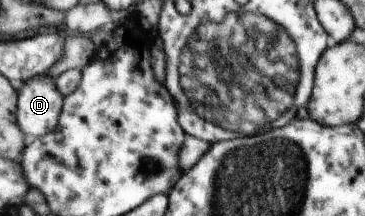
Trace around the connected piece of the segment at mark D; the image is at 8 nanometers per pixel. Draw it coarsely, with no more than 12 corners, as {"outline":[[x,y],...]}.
{"outline":[[50,72],[19,89],[29,143],[58,128],[65,96]]}

